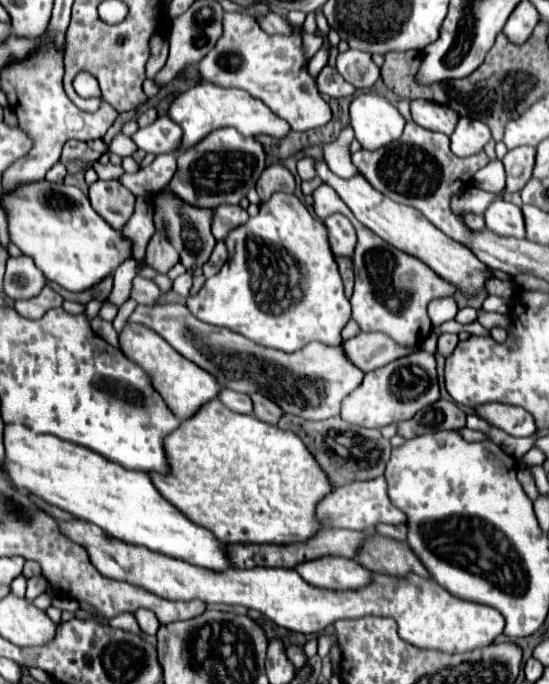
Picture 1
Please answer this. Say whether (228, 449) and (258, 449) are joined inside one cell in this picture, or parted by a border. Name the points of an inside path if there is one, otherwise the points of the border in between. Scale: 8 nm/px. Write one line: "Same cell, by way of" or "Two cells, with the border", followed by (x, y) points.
Same cell, by way of (240, 442)

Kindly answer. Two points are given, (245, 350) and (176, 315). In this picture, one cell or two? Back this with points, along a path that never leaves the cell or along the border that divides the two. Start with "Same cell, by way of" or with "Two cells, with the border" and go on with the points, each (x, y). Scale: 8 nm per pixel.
Same cell, by way of (208, 341)

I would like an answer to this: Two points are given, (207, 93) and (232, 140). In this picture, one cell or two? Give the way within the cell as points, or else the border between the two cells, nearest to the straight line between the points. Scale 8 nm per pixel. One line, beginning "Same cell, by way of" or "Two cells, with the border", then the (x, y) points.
Two cells, with the border (192, 148), (199, 144), (203, 137), (223, 127), (234, 127), (245, 137), (257, 138)

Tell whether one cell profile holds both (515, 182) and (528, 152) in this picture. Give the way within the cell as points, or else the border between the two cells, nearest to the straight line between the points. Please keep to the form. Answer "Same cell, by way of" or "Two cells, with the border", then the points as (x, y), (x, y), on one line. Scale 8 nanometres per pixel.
Same cell, by way of (522, 179), (527, 170)

